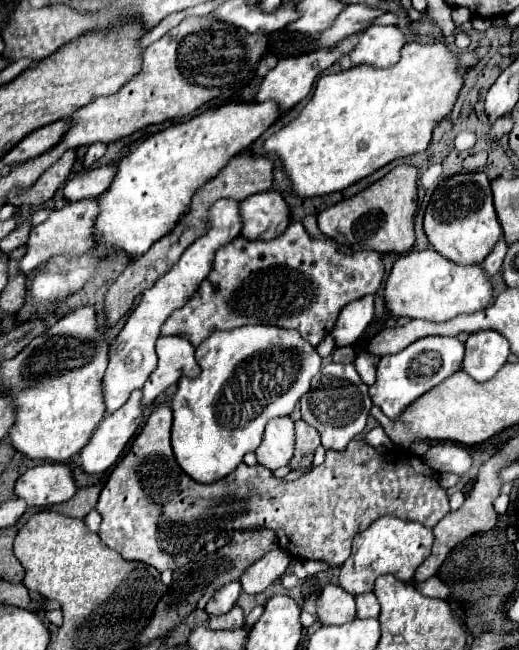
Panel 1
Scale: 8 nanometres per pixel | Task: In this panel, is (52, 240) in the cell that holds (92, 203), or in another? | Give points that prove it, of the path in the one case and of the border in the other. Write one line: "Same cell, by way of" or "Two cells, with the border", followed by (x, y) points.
Same cell, by way of (67, 213)

